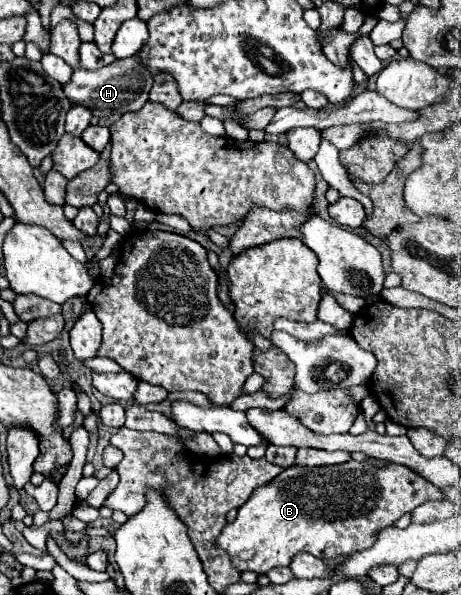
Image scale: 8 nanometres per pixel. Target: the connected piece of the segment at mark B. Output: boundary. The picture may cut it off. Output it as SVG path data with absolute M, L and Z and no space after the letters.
M346 461L342 465L328 467L288 467L272 485L264 485L260 491L238 509L238 519L228 523L218 537L218 545L232 557L232 565L240 571L268 573L274 567L288 567L294 555L310 553L318 559L348 557L356 551L364 551L374 545L376 535L394 525L404 513L410 513L426 501L442 501L444 493L432 483L424 481L418 473L404 465L376 467L370 461Z

